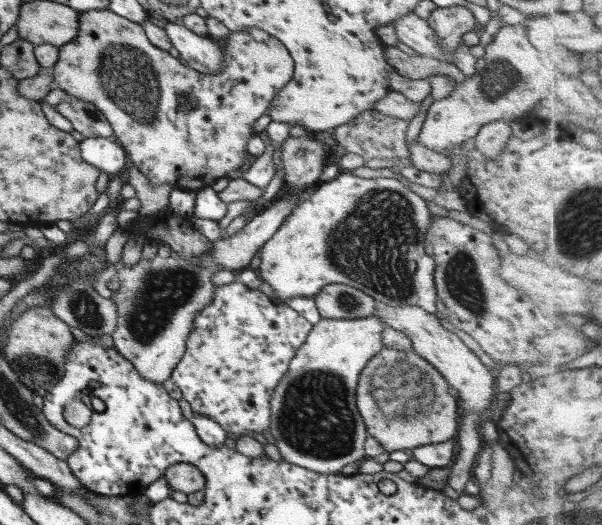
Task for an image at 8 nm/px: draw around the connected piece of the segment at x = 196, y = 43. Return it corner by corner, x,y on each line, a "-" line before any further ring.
167,22
164,30
186,65
201,73
219,73
222,70
224,51
215,41
175,22

